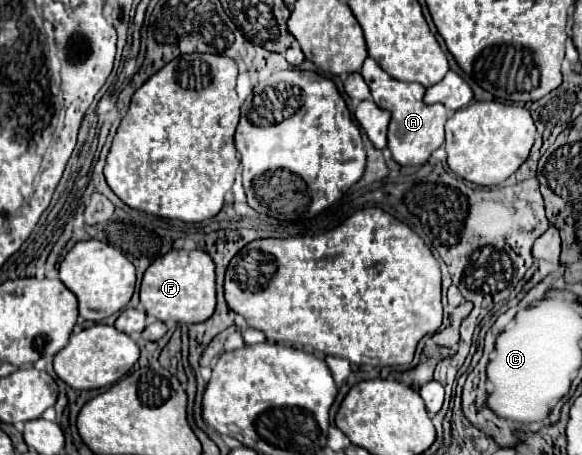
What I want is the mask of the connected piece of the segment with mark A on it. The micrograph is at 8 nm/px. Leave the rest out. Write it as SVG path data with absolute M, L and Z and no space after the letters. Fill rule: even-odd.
M372 57L364 61L360 73L372 91L374 103L392 115L388 125L388 149L392 151L392 159L400 165L424 165L430 153L444 143L444 123L448 119L448 109L442 103L426 105L422 85L404 83L390 77Z

